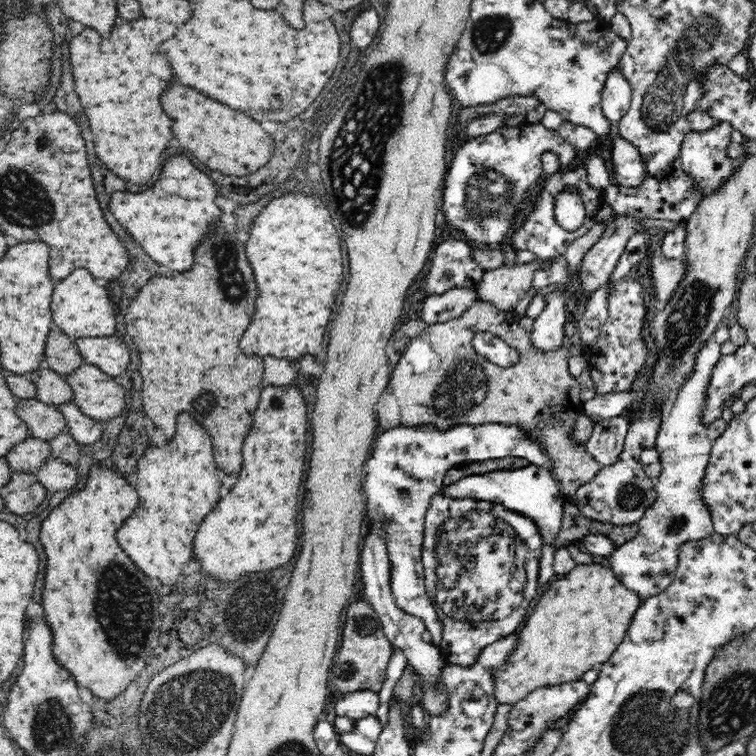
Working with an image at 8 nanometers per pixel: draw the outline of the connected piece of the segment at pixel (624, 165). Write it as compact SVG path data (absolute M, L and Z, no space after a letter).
M618 134L610 142L614 180L618 185L628 186L628 188L642 186L648 174L638 149Z

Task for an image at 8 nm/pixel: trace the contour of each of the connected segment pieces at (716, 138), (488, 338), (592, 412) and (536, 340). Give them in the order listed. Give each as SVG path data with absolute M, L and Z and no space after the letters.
M718 121L714 126L702 132L688 131L682 141L679 152L682 169L688 175L694 177L697 186L695 190L700 191L701 198L714 192L726 179L737 169L738 161L727 156L727 148L734 129L726 121Z
M477 332L472 344L478 355L502 368L514 367L521 362L519 352L494 333Z
M643 391L609 392L598 394L590 400L583 401L583 414L595 423L620 416L627 406L638 403L644 396Z
M554 291L544 296L546 305L535 318L530 333L531 346L538 353L552 353L564 342L566 308L564 292Z

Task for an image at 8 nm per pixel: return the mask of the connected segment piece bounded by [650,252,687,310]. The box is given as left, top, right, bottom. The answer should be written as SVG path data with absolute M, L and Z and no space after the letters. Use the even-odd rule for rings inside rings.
M657 252L651 260L650 269L656 289L656 304L658 310L662 310L665 303L674 295L682 280L685 280L687 262L685 262L684 257L671 260L660 256Z

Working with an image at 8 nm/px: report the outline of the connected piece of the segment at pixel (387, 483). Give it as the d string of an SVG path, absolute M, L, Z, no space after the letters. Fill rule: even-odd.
M488 423L461 424L445 431L433 426L399 426L378 432L369 458L365 460L365 478L362 488L367 494L366 516L368 526L378 519L384 521L384 537L390 557L390 587L396 605L404 612L417 616L433 636L433 644L442 640L443 626L438 619L428 591L425 589L425 571L422 564L425 514L431 500L444 486L443 478L451 468L470 462L513 456L552 471L552 461L540 439L526 433L522 427Z

